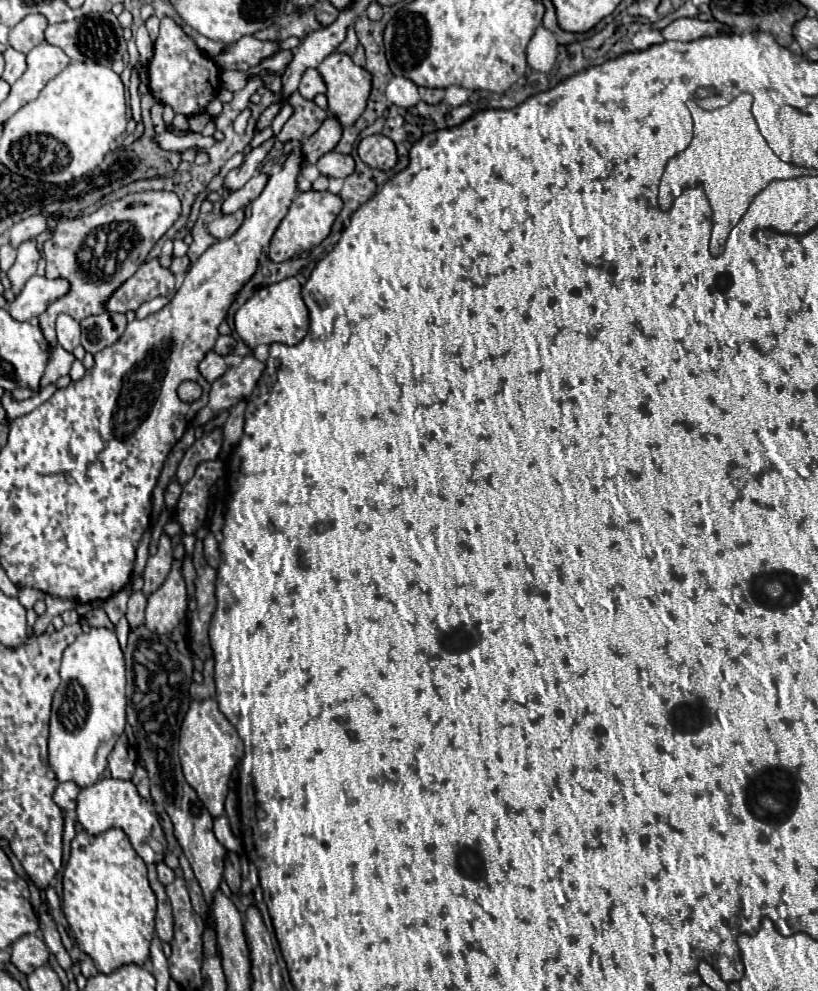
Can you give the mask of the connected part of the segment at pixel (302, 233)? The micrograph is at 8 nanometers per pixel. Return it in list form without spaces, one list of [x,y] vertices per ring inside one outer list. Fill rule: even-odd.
[[[309,190],[309,192],[297,194],[291,204],[289,214],[281,220],[279,228],[275,230],[275,234],[271,238],[269,258],[273,262],[285,262],[299,252],[321,244],[329,236],[329,230],[337,218],[337,214],[341,212],[341,208],[343,208],[343,200],[337,194],[331,194],[329,190],[323,190],[323,192]]]

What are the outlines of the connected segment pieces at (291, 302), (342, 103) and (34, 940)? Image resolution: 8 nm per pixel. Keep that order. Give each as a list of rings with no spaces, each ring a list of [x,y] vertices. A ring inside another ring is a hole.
[[[285,278],[281,282],[275,282],[257,290],[235,312],[235,330],[249,348],[257,348],[259,344],[273,344],[273,342],[281,342],[287,346],[301,342],[309,330],[309,310],[301,298],[299,280]]]
[[[341,52],[329,54],[317,66],[317,70],[327,84],[325,94],[327,94],[327,100],[329,100],[329,112],[335,114],[343,126],[351,126],[361,116],[361,112],[365,110],[365,104],[367,104],[367,98],[369,98],[369,92],[371,92],[371,74],[365,68],[357,66],[351,60],[349,54],[341,54]]]
[[[25,934],[11,946],[11,962],[25,974],[49,962],[49,948],[37,934]]]

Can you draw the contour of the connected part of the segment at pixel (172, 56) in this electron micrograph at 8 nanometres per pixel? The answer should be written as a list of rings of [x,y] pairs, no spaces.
[[[169,16],[161,18],[159,38],[153,44],[153,56],[147,62],[149,90],[155,96],[155,100],[171,106],[175,114],[183,114],[191,118],[199,112],[205,112],[209,102],[217,96],[219,74],[221,72],[215,60],[199,50],[195,40],[183,32],[181,24],[177,24]]]

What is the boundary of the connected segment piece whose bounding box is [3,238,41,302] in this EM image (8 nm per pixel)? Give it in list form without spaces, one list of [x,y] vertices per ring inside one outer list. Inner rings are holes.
[[[29,238],[29,240],[21,242],[21,246],[17,248],[17,260],[7,270],[7,276],[11,280],[11,288],[3,292],[7,302],[11,302],[17,296],[17,292],[23,288],[23,284],[35,274],[37,262],[41,258],[41,252],[37,246],[39,246],[39,242],[35,238]]]

